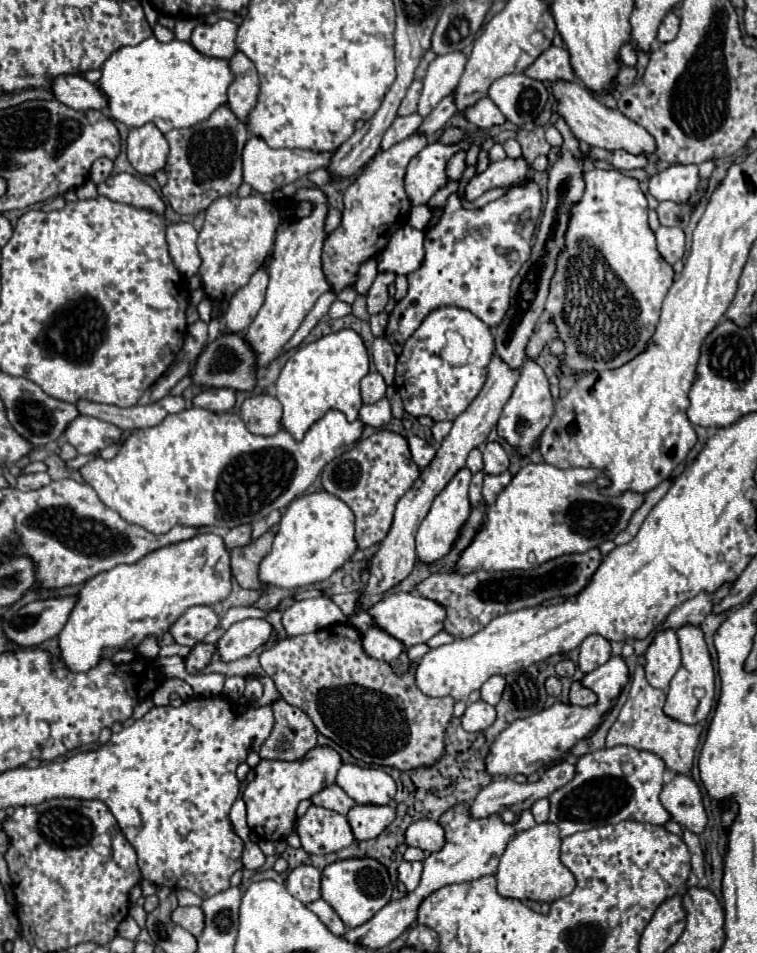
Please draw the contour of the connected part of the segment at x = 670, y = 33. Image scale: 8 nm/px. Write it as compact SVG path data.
M668 12L660 24L660 30L658 30L658 42L670 42L674 40L674 36L678 34L678 28L680 28L680 18L674 14L674 12Z

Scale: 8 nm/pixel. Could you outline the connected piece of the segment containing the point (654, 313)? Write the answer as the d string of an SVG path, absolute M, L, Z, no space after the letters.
M612 168L584 172L584 182L586 190L580 204L572 208L566 250L558 256L556 274L546 300L546 312L558 326L558 338L566 344L562 358L562 372L566 374L618 368L640 354L654 334L662 300L674 282L674 270L658 254L654 232L648 228L648 204L638 180Z

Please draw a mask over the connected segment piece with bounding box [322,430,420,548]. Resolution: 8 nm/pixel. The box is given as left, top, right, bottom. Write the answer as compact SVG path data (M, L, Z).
M378 430L372 436L358 440L354 448L326 464L322 470L322 486L352 508L356 516L358 548L370 548L386 538L396 502L412 488L418 476L420 468L412 460L408 440L402 434Z

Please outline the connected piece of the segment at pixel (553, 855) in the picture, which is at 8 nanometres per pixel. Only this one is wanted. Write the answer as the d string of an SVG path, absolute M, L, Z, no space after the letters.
M536 824L530 830L518 832L506 846L500 866L496 870L498 880L498 894L502 898L514 898L514 900L534 900L534 902L554 902L558 898L568 896L576 880L572 872L560 862L560 830L550 824Z

